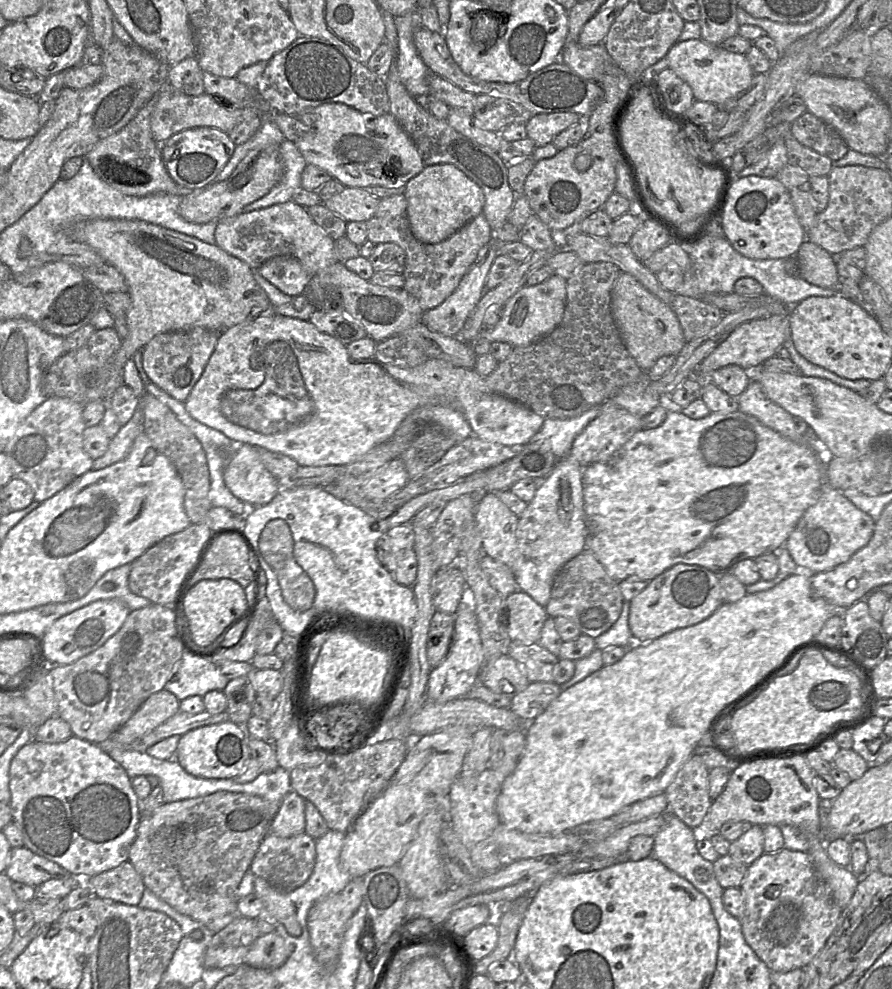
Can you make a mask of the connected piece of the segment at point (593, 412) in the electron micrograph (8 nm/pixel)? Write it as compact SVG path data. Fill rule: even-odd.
M598 404L574 418L546 418L529 443L548 440L553 454L560 461L569 454L575 437L599 414L601 409L602 404Z

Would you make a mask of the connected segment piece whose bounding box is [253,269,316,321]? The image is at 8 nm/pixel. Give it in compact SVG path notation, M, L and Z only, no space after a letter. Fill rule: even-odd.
M253 269L253 276L272 303L273 313L307 321L311 314L316 311L315 306L304 294L292 297L283 293L267 281L258 269Z

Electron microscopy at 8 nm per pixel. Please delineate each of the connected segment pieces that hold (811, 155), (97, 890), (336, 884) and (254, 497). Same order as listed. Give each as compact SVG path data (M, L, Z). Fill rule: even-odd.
M792 134L786 137L785 146L788 163L803 169L810 177L828 176L831 172L833 162L830 158L802 145Z
M129 860L115 868L84 879L91 896L96 895L127 905L136 906L145 889L142 878Z
M329 829L322 837L315 839L316 858L313 872L302 886L288 893L296 906L296 921L299 925L305 925L308 912L317 901L341 892L352 879L340 861L345 835L346 832Z
M240 444L223 471L223 478L231 493L248 507L269 503L280 490L279 481L260 459L261 447Z

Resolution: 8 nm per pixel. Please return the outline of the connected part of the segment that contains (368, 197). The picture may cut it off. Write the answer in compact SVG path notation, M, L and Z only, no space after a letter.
M345 187L323 204L346 222L369 220L377 210L380 199L365 188Z

